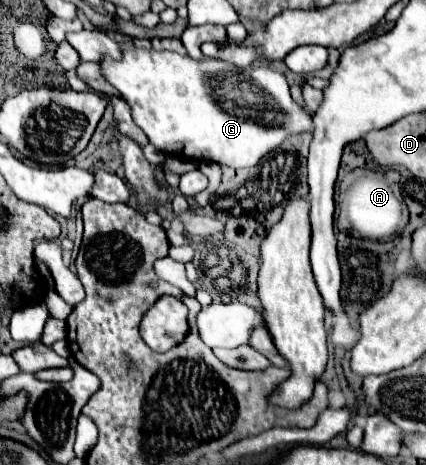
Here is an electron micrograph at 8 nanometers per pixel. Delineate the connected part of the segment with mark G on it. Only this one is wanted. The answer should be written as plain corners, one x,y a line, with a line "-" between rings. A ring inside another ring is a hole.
136,47
126,49
122,61
104,57
100,67
108,83
114,85
122,93
122,99
130,105
134,123
148,135
156,149
168,155
184,155
186,159
194,161
212,161
222,167
254,167
264,155
278,149
292,133
312,129
312,113
292,101
284,75
268,67
256,67
246,69
246,73
238,73
234,65
218,59
194,61
188,55
182,57
170,51
146,51

